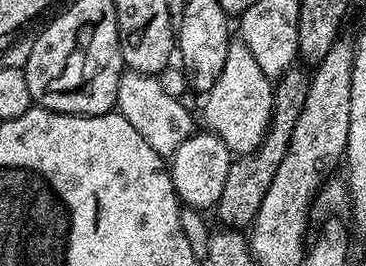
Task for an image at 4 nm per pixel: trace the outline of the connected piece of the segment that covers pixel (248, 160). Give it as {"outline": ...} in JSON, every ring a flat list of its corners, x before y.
{"outline":[[294,66,284,72,276,81,273,89,273,113,267,134,255,151,234,159,223,185,215,213,222,220,222,225,233,230,241,230,252,225,255,214,263,202,263,194,267,194,267,186,271,186,271,178,275,178,275,170,279,170,279,162,283,162,283,154,289,152,291,130,295,130,295,122,299,122,299,114,303,114,303,102,307,102,310,73,300,72]]}

